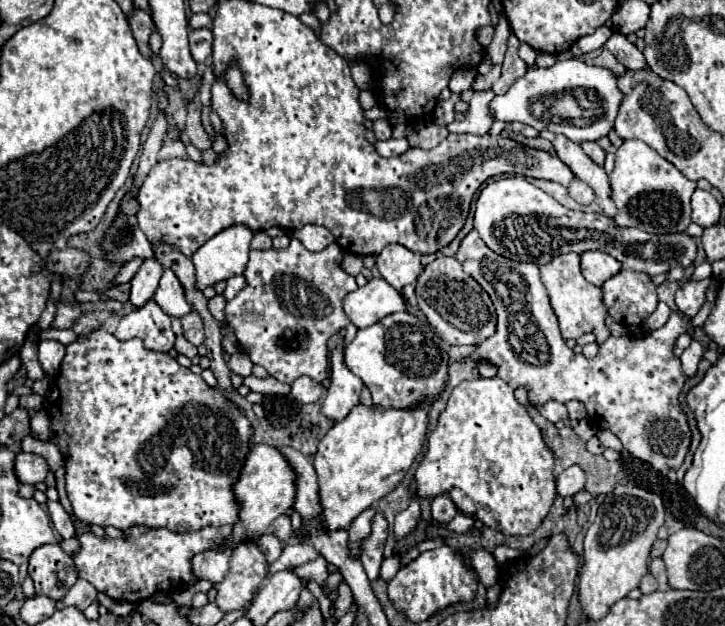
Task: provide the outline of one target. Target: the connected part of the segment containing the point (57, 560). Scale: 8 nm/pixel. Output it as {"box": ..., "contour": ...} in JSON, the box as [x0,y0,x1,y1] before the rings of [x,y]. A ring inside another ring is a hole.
{"box":[28,544,78,600],"contour":[[[44,544],[36,548],[30,556],[28,574],[34,580],[36,594],[52,600],[62,600],[78,580],[72,556],[68,556],[58,544]]]}

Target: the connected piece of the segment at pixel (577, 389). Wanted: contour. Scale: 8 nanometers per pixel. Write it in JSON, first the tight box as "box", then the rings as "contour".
{"box":[456,230,690,474],"contour":[[[476,230],[464,236],[456,260],[490,294],[498,314],[496,334],[476,346],[472,360],[492,362],[498,368],[498,376],[514,390],[526,388],[532,406],[548,400],[584,402],[588,420],[614,432],[632,456],[652,464],[662,474],[682,464],[690,444],[690,428],[680,412],[678,394],[686,376],[672,352],[676,338],[688,330],[688,322],[680,314],[672,312],[660,330],[644,338],[610,336],[598,354],[588,360],[564,344],[536,264],[522,264],[494,254]]]}

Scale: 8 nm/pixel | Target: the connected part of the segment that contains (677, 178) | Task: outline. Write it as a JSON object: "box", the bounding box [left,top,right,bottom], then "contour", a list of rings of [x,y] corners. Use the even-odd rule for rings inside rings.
{"box":[610,140,696,234],"contour":[[[626,140],[616,150],[614,172],[610,174],[612,200],[618,208],[614,222],[620,228],[640,228],[652,234],[686,232],[690,224],[690,196],[696,182],[688,180],[674,164],[662,158],[642,140]]]}

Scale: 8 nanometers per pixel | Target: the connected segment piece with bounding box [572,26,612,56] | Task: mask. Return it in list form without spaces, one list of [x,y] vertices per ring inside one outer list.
[[[601,26],[597,28],[593,34],[580,38],[580,42],[576,42],[576,44],[572,46],[572,54],[574,54],[574,56],[580,56],[580,54],[586,54],[600,49],[611,35],[612,30],[610,28]]]

